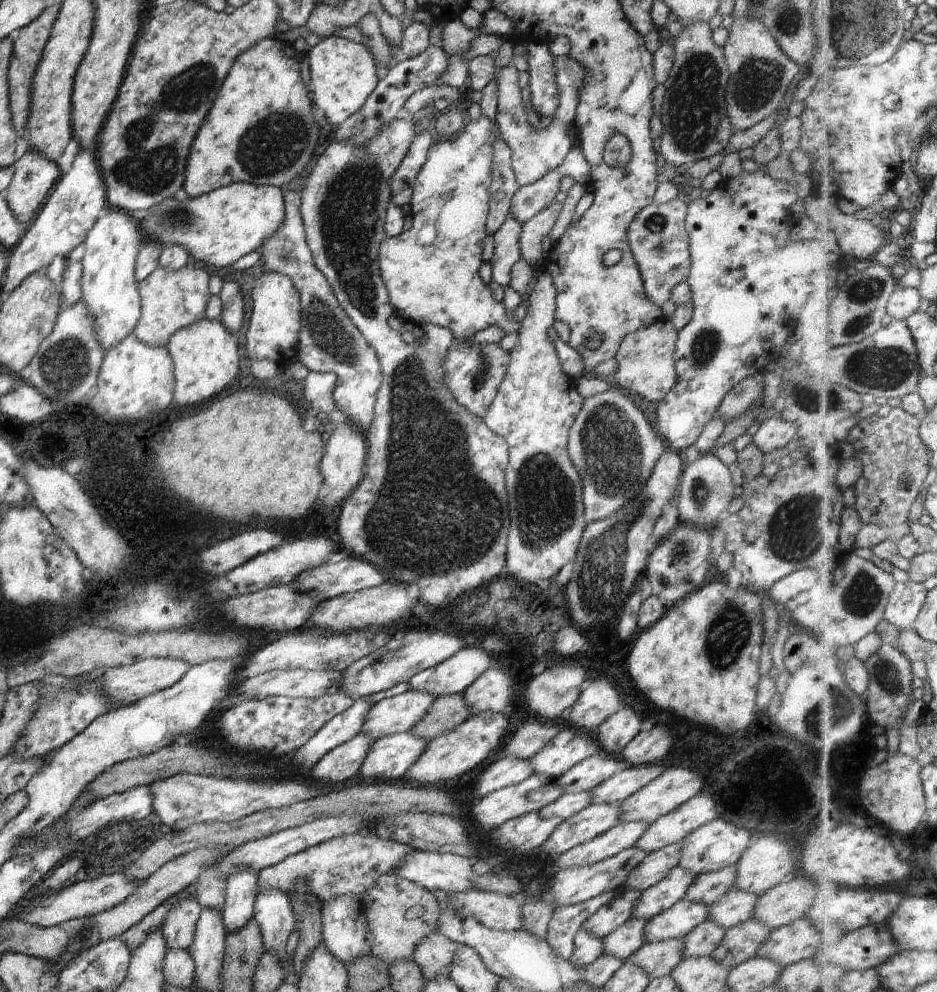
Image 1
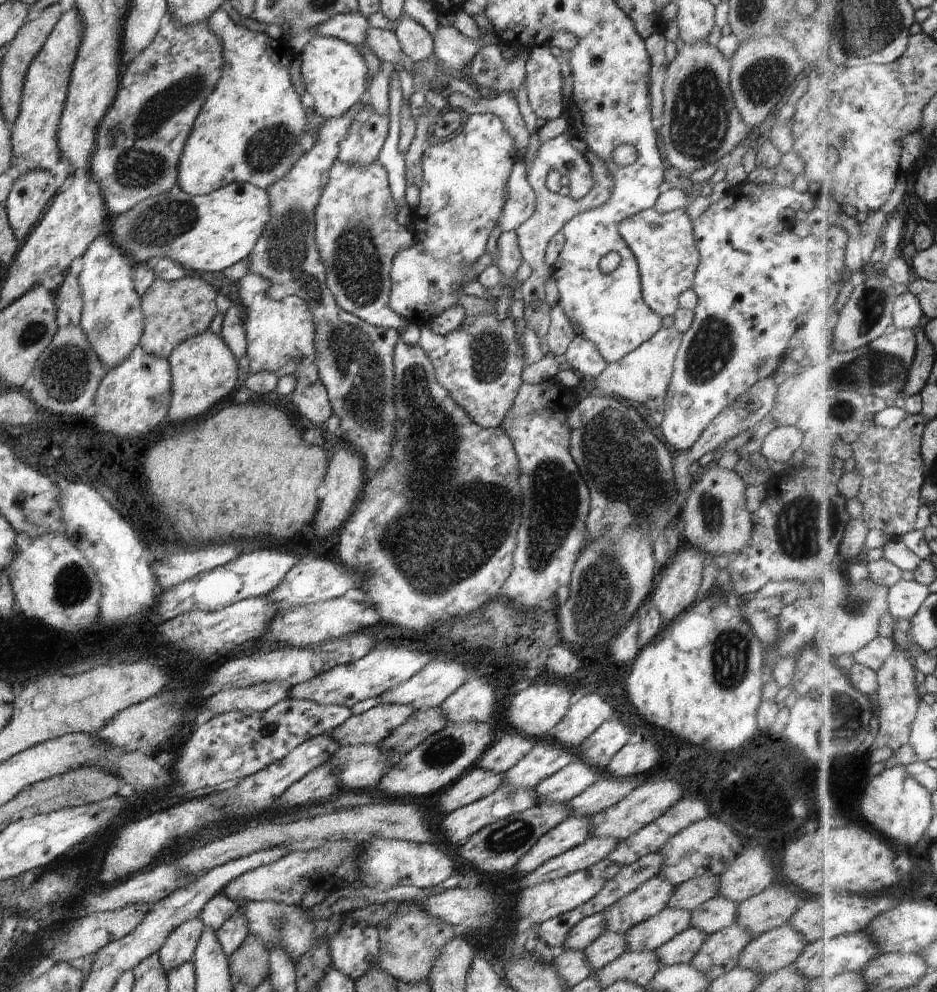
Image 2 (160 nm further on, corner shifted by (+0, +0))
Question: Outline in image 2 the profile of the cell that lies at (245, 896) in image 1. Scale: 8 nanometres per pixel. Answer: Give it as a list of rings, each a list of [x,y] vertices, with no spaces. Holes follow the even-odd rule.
[[[241,903],[239,912],[229,918],[215,933],[222,952],[229,958],[242,946],[244,939],[249,935],[248,920],[243,915],[244,908],[250,907],[249,903]]]

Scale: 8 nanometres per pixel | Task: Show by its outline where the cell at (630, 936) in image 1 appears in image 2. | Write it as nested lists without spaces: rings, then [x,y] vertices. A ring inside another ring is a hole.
[[[602,933],[584,950],[584,956],[592,972],[616,960],[625,950],[625,940],[616,933]]]

